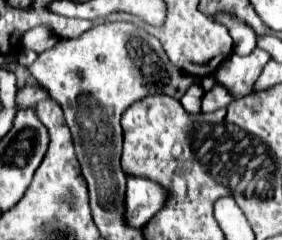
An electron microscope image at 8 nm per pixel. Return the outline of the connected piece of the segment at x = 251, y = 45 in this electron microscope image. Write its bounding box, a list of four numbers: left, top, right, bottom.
[216,16,257,56]

